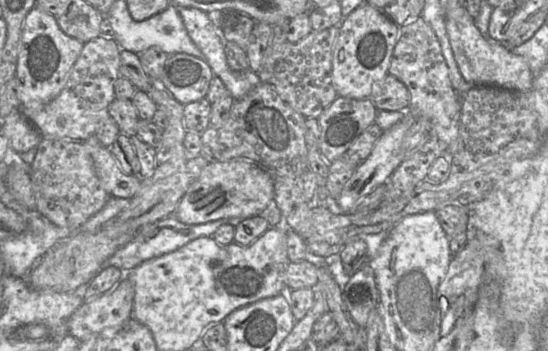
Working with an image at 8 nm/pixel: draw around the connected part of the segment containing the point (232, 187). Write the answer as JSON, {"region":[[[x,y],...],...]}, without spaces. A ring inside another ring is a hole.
{"region":[[[245,159],[209,160],[199,177],[189,185],[173,216],[188,225],[229,218],[244,220],[260,215],[271,202],[274,202],[274,182],[267,170]]]}

